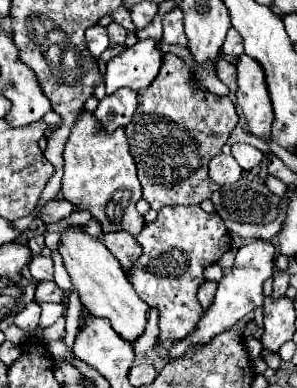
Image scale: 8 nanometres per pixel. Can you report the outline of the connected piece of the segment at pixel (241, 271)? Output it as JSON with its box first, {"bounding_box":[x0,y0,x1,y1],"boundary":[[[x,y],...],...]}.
{"bounding_box":[168,240,276,360],"boundary":[[[252,240],[252,242],[238,248],[232,272],[228,276],[222,276],[222,280],[218,282],[218,292],[216,292],[214,304],[206,312],[202,312],[202,320],[198,322],[196,330],[170,348],[168,354],[170,354],[172,360],[182,358],[186,354],[186,350],[196,346],[196,344],[210,342],[216,334],[228,330],[240,318],[246,318],[250,312],[254,312],[256,308],[262,306],[262,302],[264,302],[262,284],[268,278],[272,278],[272,274],[274,274],[274,266],[272,266],[274,252],[276,252],[276,248],[274,248],[274,244],[270,240]]]}

